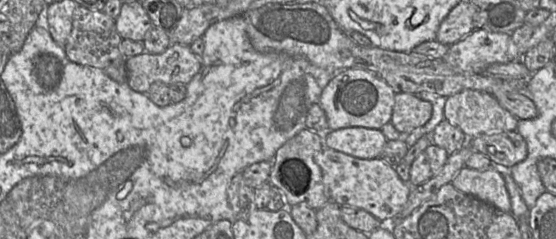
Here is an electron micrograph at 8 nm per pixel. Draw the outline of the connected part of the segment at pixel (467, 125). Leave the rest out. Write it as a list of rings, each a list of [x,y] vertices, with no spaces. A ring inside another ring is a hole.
[[[471,89],[463,90],[447,98],[444,107],[444,119],[461,129],[469,139],[482,134],[514,131],[517,129],[519,120],[504,109],[493,95]]]

